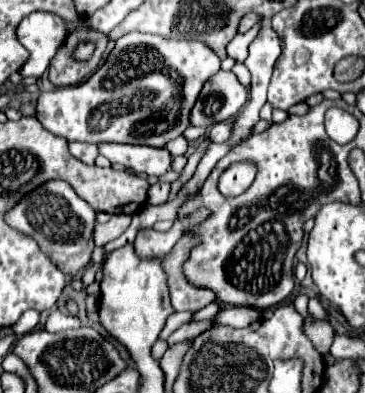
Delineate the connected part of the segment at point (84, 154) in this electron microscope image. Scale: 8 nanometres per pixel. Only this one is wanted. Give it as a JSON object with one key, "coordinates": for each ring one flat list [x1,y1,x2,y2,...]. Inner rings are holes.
{"coordinates":[[70,143,70,153,72,153,72,157,76,157,78,161,82,161,86,165,94,165,94,161,98,157,98,147,90,145,90,143]]}

